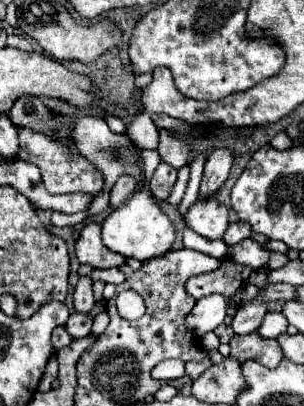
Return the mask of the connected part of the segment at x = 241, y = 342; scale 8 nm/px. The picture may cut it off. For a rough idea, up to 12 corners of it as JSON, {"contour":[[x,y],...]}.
{"contour":[[257,332],[235,335],[230,356],[275,369],[283,359],[276,339]]}

